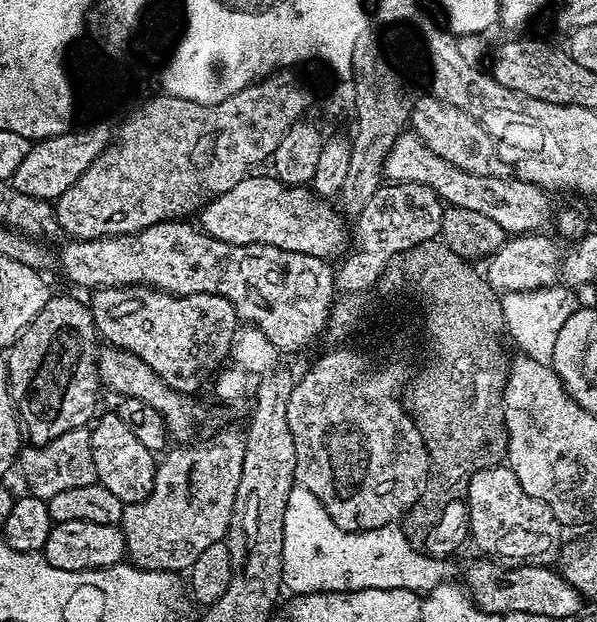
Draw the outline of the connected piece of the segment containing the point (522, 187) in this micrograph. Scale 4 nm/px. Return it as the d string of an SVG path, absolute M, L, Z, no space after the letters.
M403 131L394 138L390 150L386 152L386 160L382 162L381 172L387 182L411 181L424 183L432 187L446 205L468 207L468 211L480 211L480 215L488 215L488 219L500 223L500 227L508 235L530 235L542 225L542 221L551 220L551 194L536 183L521 181L519 177L507 175L476 175L440 159L436 151L431 151L412 131Z

